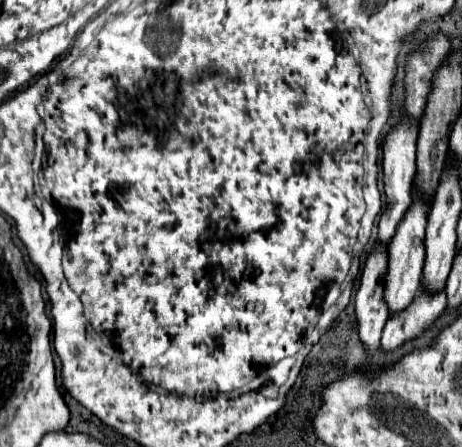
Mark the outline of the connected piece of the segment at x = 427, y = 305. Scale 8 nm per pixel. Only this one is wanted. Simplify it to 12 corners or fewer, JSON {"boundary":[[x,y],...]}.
{"boundary":[[420,291],[388,319],[382,351],[422,337],[446,307],[444,291]]}

